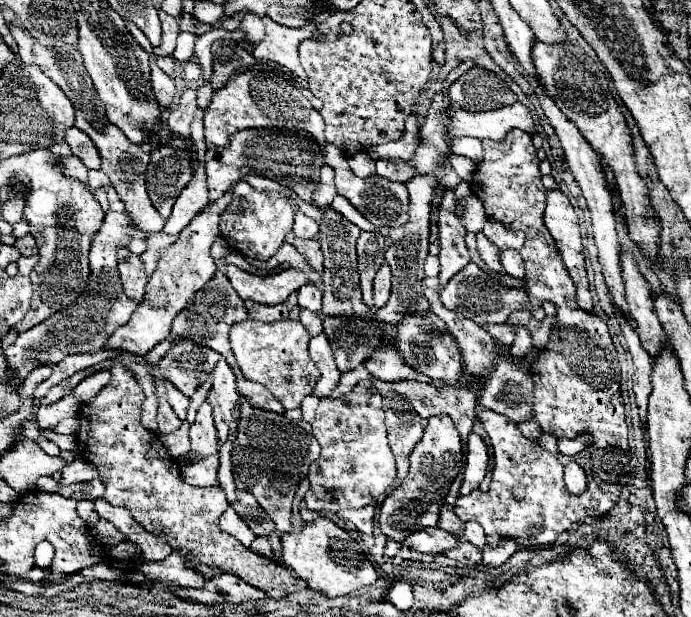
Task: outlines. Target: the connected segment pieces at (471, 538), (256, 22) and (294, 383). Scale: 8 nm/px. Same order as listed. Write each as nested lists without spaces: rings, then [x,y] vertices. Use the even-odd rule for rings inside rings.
[[[475,521],[465,523],[465,539],[467,539],[471,545],[475,545],[477,549],[483,549],[483,547],[487,545],[487,541],[485,541],[485,533],[483,533],[483,527],[481,527],[479,523],[475,523]]]
[[[255,13],[245,15],[245,19],[241,21],[241,29],[243,29],[245,35],[247,35],[247,37],[245,37],[245,43],[247,43],[247,45],[255,45],[255,43],[259,43],[259,41],[265,37],[261,17],[255,15]]]
[[[247,319],[239,325],[233,325],[229,333],[231,349],[235,353],[239,369],[243,371],[243,377],[265,385],[285,409],[299,409],[303,397],[311,393],[319,379],[319,369],[307,353],[309,339],[311,337],[307,329],[303,329],[303,325],[299,325],[299,321],[293,319],[275,323]]]

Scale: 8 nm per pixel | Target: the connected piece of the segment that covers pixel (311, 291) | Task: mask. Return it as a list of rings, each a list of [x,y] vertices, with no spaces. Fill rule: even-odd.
[[[305,285],[303,291],[297,293],[299,307],[309,309],[313,313],[321,313],[321,291],[315,285]]]

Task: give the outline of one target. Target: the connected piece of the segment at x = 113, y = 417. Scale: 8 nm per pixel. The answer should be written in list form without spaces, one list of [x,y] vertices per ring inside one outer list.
[[[111,371],[107,387],[81,405],[77,449],[85,461],[97,467],[99,479],[105,485],[103,499],[113,506],[130,510],[145,531],[165,535],[167,543],[177,543],[177,551],[191,567],[207,565],[211,569],[219,569],[221,573],[233,573],[253,587],[263,591],[267,587],[267,597],[271,599],[283,599],[305,589],[307,585],[303,585],[303,581],[299,581],[299,577],[289,573],[283,565],[253,553],[235,537],[219,529],[219,517],[229,507],[223,489],[191,487],[183,483],[177,461],[167,453],[159,437],[141,425],[143,399],[139,383],[131,373]]]

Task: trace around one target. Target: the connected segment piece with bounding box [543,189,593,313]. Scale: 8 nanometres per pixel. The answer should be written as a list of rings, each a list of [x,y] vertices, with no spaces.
[[[559,189],[547,191],[547,201],[545,201],[545,213],[543,213],[543,221],[551,233],[551,237],[555,239],[555,245],[563,257],[563,263],[569,271],[569,277],[575,283],[577,289],[577,303],[583,311],[593,313],[593,303],[591,303],[591,295],[589,295],[589,283],[587,283],[587,273],[585,273],[585,261],[583,261],[583,247],[581,247],[581,233],[579,233],[579,223],[577,223],[577,215],[573,211],[573,205],[569,203],[567,195],[563,195]]]

